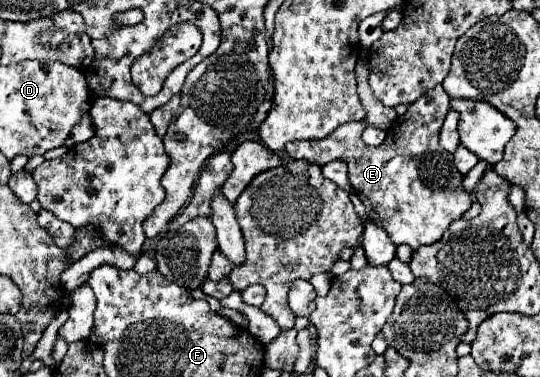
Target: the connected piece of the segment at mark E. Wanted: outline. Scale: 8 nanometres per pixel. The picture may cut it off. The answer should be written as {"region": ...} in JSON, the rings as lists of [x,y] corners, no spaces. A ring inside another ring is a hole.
{"region":[[[438,85],[422,95],[408,111],[394,121],[386,131],[380,147],[370,147],[362,141],[364,123],[344,123],[334,133],[318,141],[292,141],[286,151],[292,159],[326,165],[334,159],[348,163],[350,183],[366,207],[368,219],[374,219],[396,245],[410,245],[418,249],[432,245],[442,237],[454,219],[460,219],[472,205],[470,193],[462,187],[462,173],[454,167],[452,153],[438,143],[440,127],[450,109],[450,97]]]}

